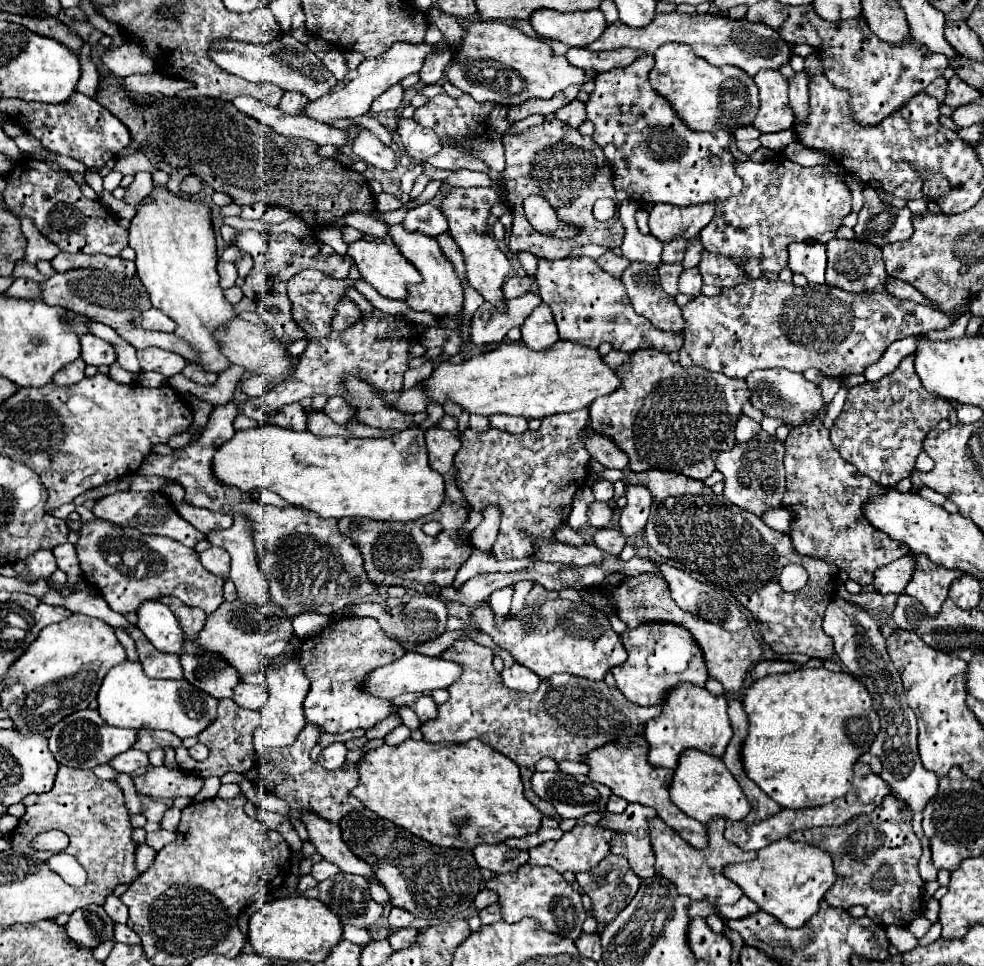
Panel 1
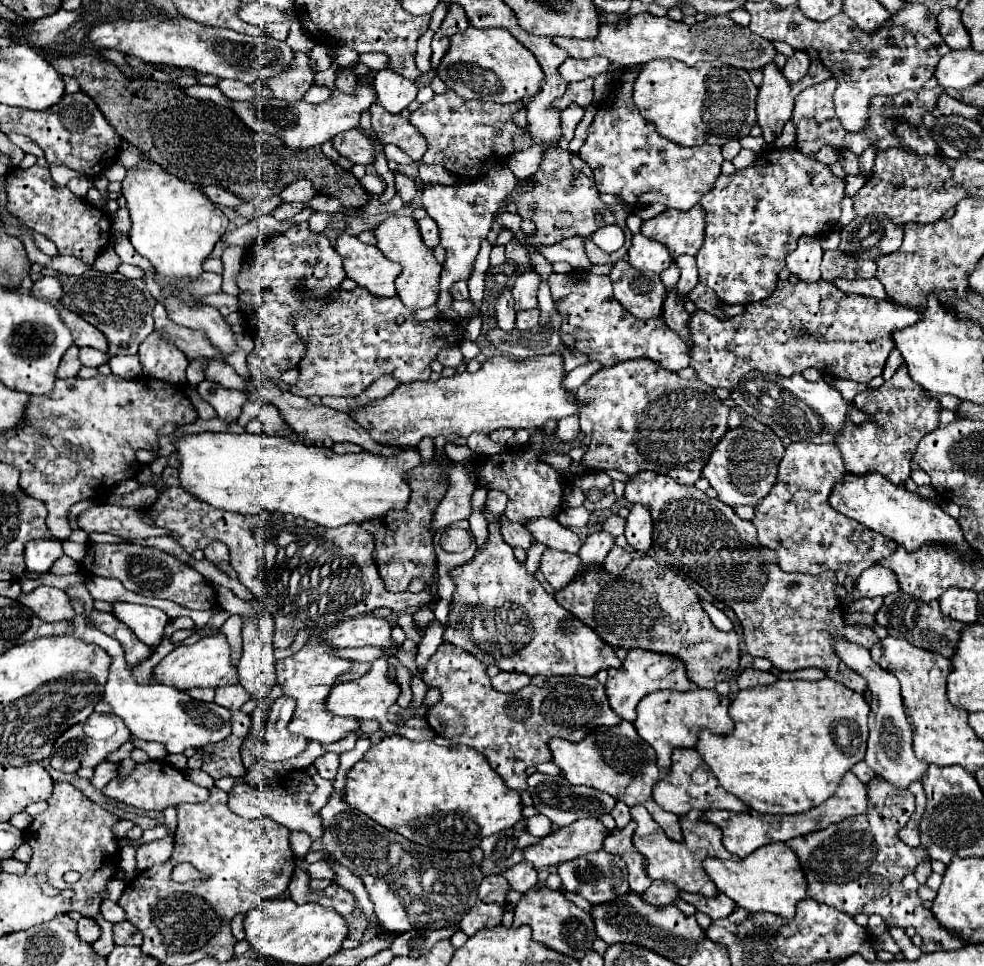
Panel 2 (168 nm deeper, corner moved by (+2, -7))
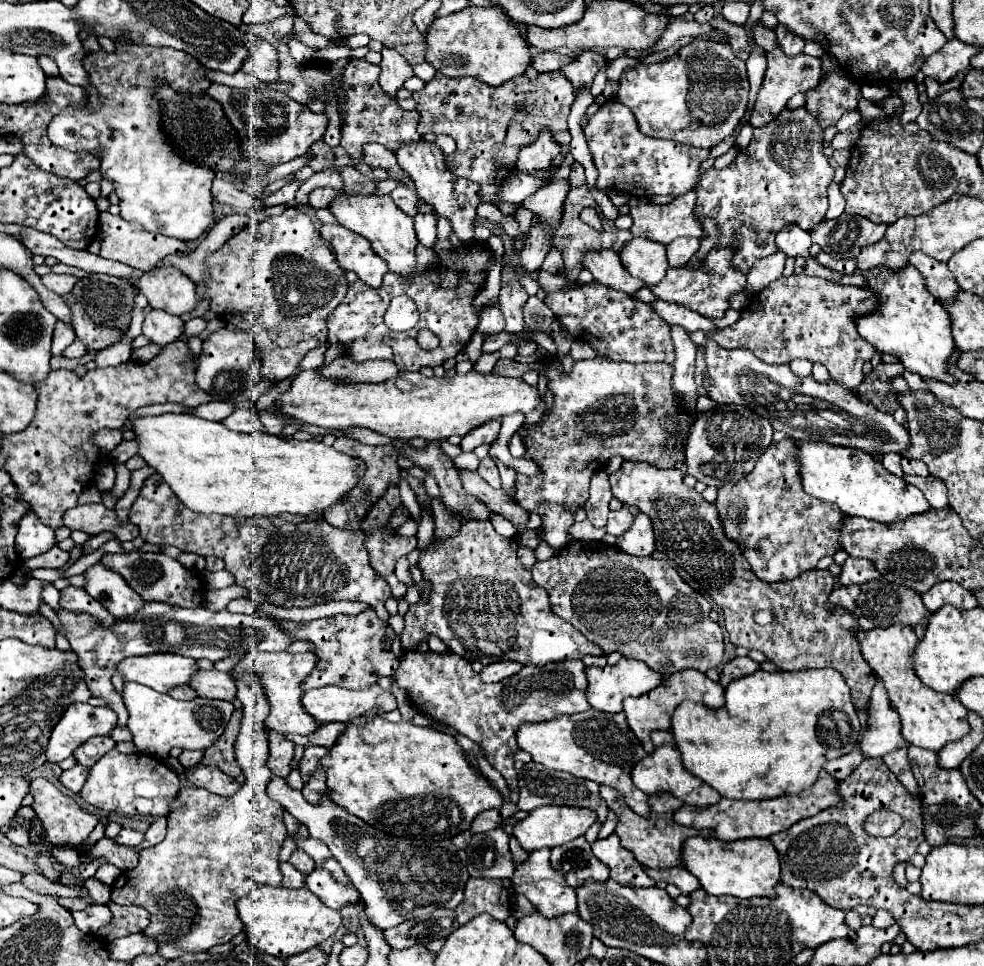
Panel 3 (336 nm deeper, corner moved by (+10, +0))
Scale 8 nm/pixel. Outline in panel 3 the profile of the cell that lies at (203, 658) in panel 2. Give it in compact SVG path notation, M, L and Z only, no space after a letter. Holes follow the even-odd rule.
M173 652L125 658L117 670L125 680L145 684L157 692L169 692L175 686L189 684L193 672L199 672L193 658L185 658Z

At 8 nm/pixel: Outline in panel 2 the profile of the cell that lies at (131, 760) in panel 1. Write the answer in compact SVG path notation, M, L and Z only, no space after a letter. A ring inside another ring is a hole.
M103 761L95 767L95 773L91 777L91 783L95 789L103 789L105 783L109 783L109 779L113 779L117 775L117 765L115 763L109 763L109 761Z

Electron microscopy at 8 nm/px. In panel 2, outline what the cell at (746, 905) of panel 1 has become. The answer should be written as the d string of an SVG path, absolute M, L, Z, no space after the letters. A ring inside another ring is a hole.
M679 891L679 897L685 899L687 903L691 903L693 907L697 907L699 911L707 913L711 919L721 919L723 915L729 915L729 911L735 909L735 903L723 893L717 893L715 897L705 897L705 895L699 895L699 893Z

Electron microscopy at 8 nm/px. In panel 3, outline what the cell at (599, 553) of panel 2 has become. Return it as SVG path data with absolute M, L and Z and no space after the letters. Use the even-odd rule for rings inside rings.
M599 470L591 478L591 490L589 490L589 500L585 502L587 510L587 520L595 528L603 528L607 524L607 514L609 514L609 502L613 498L613 492L609 488L609 476Z

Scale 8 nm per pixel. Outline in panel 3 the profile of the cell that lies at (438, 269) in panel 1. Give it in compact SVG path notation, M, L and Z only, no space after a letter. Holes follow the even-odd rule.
M341 194L339 198L335 198L331 202L331 212L335 214L337 222L357 234L361 234L363 238L367 238L375 250L375 254L379 254L387 266L389 272L401 276L405 282L411 282L415 276L415 266L417 266L417 258L415 258L415 248L417 248L417 236L415 236L415 228L413 228L413 218L405 216L405 212L401 212L401 208L395 206L395 202L389 196L345 196Z

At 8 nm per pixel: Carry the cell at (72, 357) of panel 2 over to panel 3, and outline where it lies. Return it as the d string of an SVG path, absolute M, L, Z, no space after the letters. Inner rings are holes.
M57 322L55 324L55 334L53 334L53 350L51 354L53 356L61 356L63 350L75 340L75 332L69 324L63 324L63 322Z

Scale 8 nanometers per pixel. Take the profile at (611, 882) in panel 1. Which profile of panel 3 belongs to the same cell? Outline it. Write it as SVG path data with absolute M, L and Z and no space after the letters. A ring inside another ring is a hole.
M585 836L571 840L569 844L553 848L551 866L553 866L553 870L557 870L565 876L565 882L573 890L577 890L589 878L595 882L609 880L609 866L593 856L591 846L585 840Z

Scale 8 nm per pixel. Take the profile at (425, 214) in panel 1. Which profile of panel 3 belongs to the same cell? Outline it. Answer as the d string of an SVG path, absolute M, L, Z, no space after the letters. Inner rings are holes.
M417 214L415 216L415 232L417 232L419 244L423 244L423 246L435 244L435 226L437 226L435 214Z

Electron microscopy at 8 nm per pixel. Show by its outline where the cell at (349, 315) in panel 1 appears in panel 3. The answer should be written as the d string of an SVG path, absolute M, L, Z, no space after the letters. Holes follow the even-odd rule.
M295 208L267 222L249 224L213 252L207 264L209 272L197 296L209 298L213 312L227 314L229 324L235 322L253 336L263 380L283 380L295 374L301 358L325 342L325 320L347 292L345 272L335 262L333 248L321 240L313 220ZM231 310L239 310L233 314L235 320Z

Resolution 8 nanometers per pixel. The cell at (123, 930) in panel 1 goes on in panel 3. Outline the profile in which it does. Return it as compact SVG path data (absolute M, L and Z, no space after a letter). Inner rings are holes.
M109 902L107 906L113 912L113 918L109 924L105 924L105 928L97 930L97 936L101 942L143 932L149 924L149 912L145 912L139 906L119 906L115 902Z

